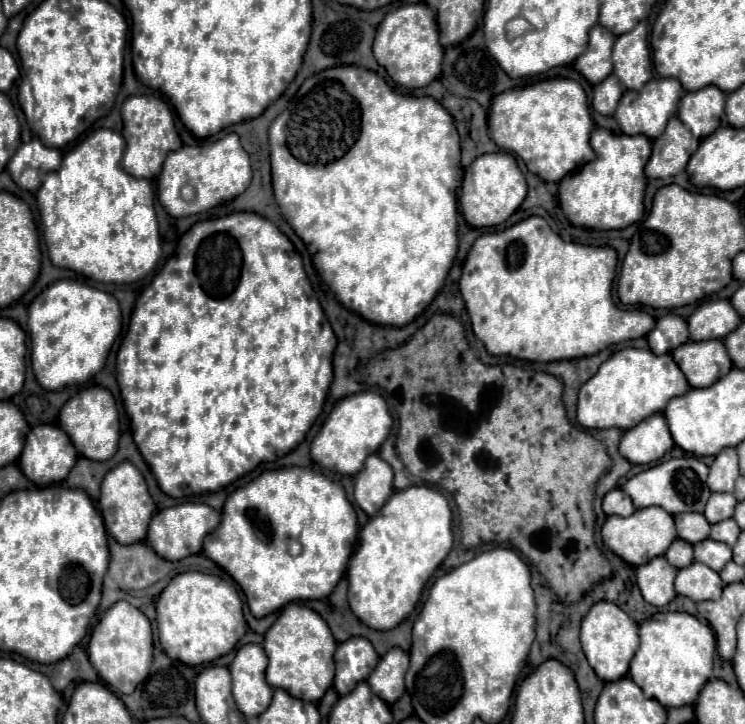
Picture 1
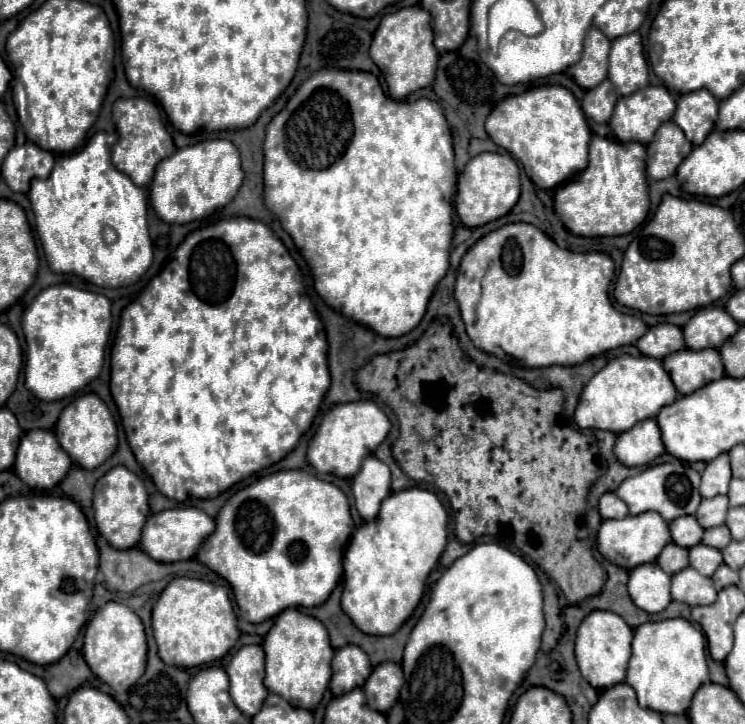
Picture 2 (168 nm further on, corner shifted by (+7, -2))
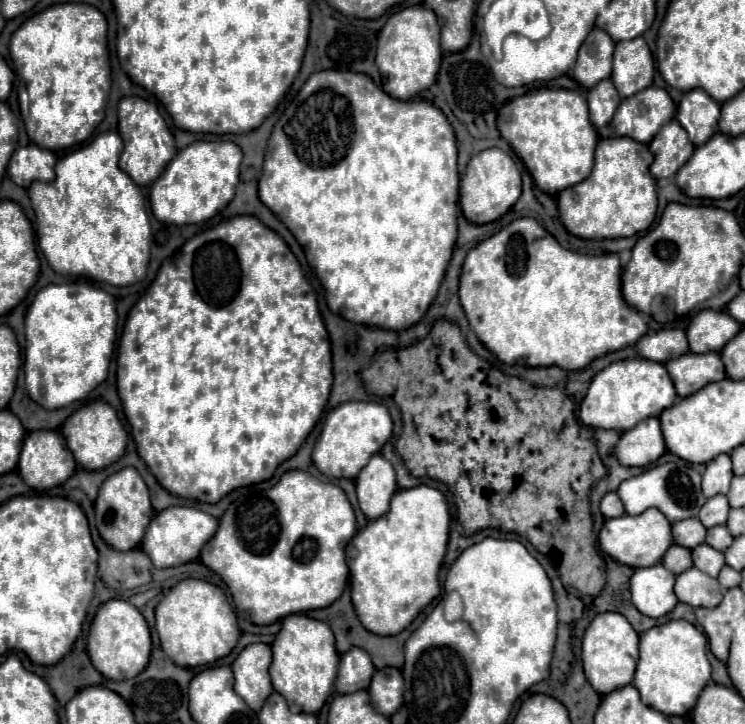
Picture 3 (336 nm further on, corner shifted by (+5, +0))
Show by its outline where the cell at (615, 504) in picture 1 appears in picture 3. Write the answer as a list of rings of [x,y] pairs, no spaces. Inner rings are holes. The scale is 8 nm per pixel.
[[[606,493],[602,503],[600,503],[600,511],[604,517],[618,517],[624,515],[624,505],[618,497],[618,493]]]

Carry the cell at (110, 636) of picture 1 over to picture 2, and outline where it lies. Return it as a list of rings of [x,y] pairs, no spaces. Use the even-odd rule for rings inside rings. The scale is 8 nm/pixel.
[[[108,601],[86,625],[82,655],[92,673],[116,693],[128,691],[146,669],[146,633],[140,617],[122,603]]]

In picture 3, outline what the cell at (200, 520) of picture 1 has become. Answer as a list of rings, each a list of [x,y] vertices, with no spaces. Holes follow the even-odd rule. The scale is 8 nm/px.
[[[168,507],[164,511],[156,513],[150,521],[142,541],[142,549],[154,563],[154,567],[164,569],[164,567],[176,567],[184,565],[188,561],[198,559],[202,545],[206,545],[212,537],[214,531],[218,529],[218,519],[212,515],[194,509],[194,507]]]

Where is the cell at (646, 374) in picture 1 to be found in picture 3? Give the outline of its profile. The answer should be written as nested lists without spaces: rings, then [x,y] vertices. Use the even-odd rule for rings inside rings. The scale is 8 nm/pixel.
[[[642,357],[626,359],[610,363],[594,377],[580,405],[580,419],[588,427],[628,431],[642,419],[658,417],[666,407],[672,407],[674,401],[676,401],[676,391],[662,363],[654,363]]]

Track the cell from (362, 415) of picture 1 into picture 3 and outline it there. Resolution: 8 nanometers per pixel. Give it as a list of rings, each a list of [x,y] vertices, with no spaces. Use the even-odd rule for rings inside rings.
[[[348,401],[338,405],[326,415],[322,433],[314,445],[312,459],[320,473],[328,477],[356,479],[358,471],[368,463],[368,459],[384,447],[392,437],[392,419],[384,405],[370,401]]]

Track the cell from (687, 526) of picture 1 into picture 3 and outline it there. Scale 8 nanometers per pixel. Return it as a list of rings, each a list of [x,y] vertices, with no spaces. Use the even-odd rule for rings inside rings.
[[[682,519],[672,525],[672,537],[674,543],[686,549],[694,549],[706,539],[706,527],[698,519]]]

